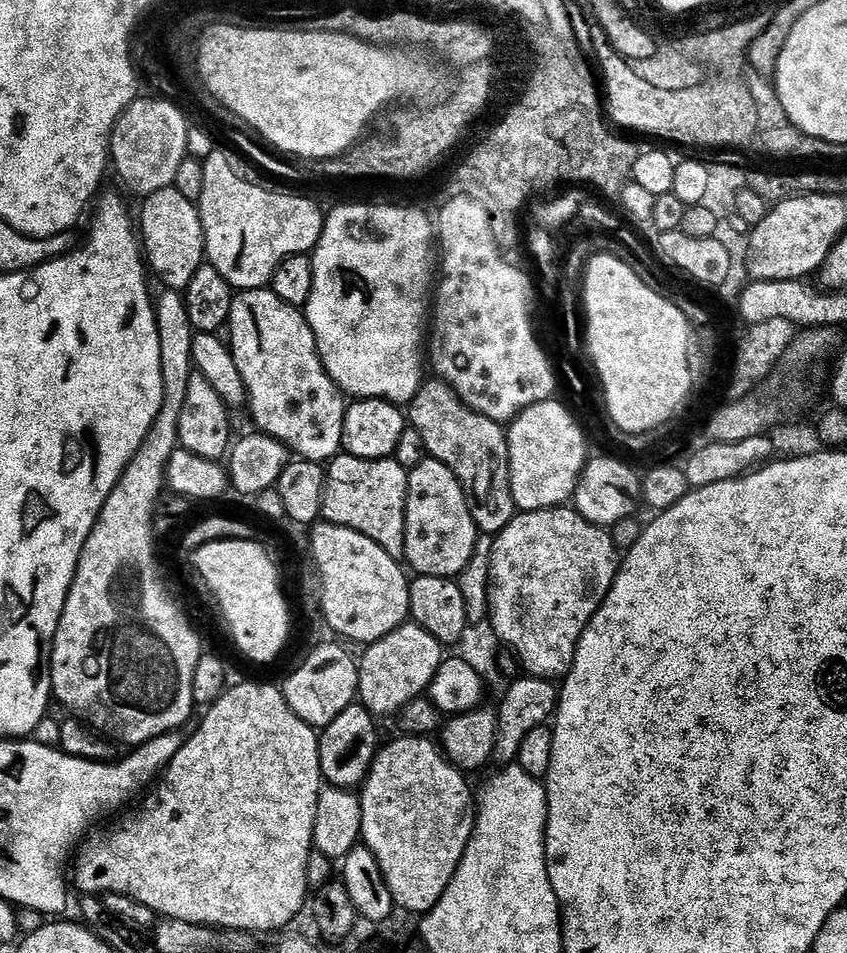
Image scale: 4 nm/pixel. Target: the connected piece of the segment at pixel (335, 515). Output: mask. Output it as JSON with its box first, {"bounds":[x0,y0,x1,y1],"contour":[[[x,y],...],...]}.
{"bounds":[323,454,409,561],"contour":[[[347,454],[337,456],[326,468],[323,519],[330,524],[358,530],[358,534],[366,534],[366,538],[370,538],[370,542],[378,542],[386,554],[403,561],[406,550],[408,473],[409,469],[401,466],[395,458],[367,460]]]}

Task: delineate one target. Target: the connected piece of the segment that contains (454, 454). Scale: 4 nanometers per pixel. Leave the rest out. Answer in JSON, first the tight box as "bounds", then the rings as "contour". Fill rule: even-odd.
{"bounds":[410,378,518,534],"contour":[[[439,378],[425,379],[413,398],[410,424],[422,434],[427,455],[442,462],[468,493],[472,516],[481,533],[498,534],[518,515],[512,493],[508,433],[499,420],[491,420],[466,406],[449,384]]]}

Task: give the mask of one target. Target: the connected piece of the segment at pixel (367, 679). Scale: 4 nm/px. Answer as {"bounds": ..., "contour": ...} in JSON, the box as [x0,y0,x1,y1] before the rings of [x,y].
{"bounds":[359,622,445,717],"contour":[[[406,622],[386,638],[367,645],[364,657],[359,657],[360,691],[359,703],[363,704],[373,717],[395,717],[404,711],[412,700],[419,700],[429,691],[432,680],[445,659],[442,645],[424,628],[415,622]]]}

